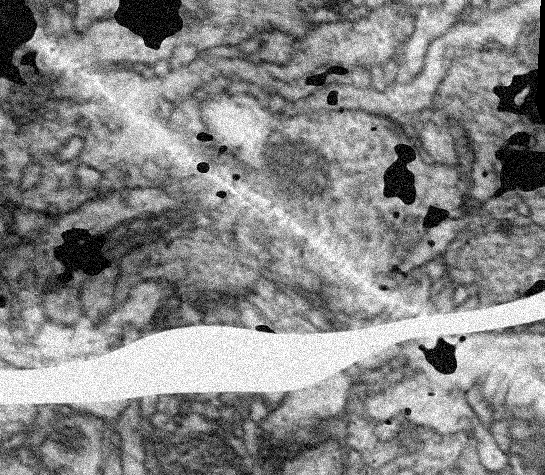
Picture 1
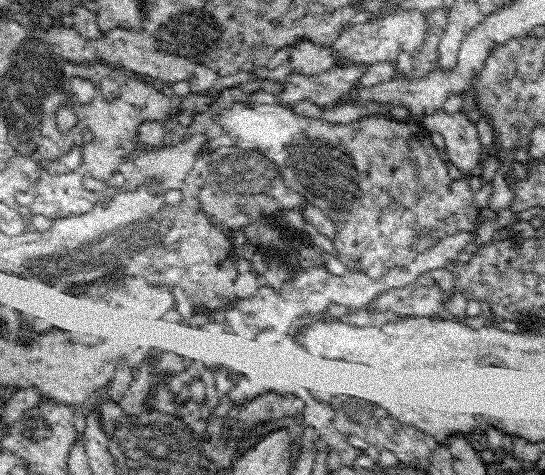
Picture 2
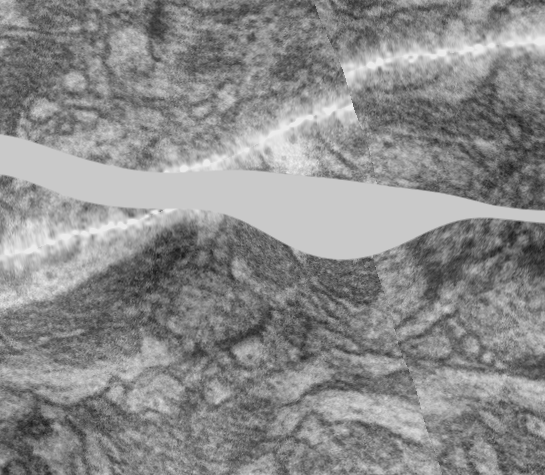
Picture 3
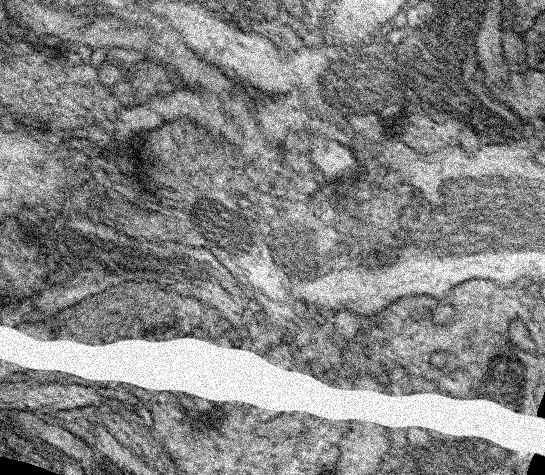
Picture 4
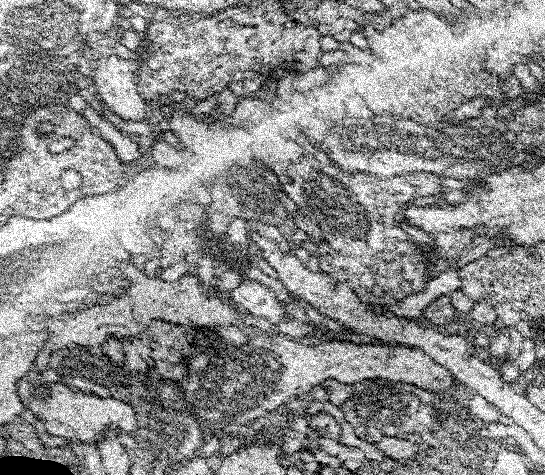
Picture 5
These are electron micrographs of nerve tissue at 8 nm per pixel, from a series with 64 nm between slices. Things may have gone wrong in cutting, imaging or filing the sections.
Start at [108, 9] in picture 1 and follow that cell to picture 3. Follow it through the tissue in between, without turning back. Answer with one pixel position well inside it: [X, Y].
[129, 45]

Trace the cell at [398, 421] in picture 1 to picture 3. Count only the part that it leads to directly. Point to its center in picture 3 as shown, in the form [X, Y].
[340, 432]

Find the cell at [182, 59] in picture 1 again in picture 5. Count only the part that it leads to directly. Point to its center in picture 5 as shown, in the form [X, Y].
[227, 103]

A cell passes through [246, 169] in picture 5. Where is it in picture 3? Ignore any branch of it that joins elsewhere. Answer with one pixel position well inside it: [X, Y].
[269, 269]

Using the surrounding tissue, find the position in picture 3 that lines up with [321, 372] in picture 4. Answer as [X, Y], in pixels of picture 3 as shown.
[185, 96]

